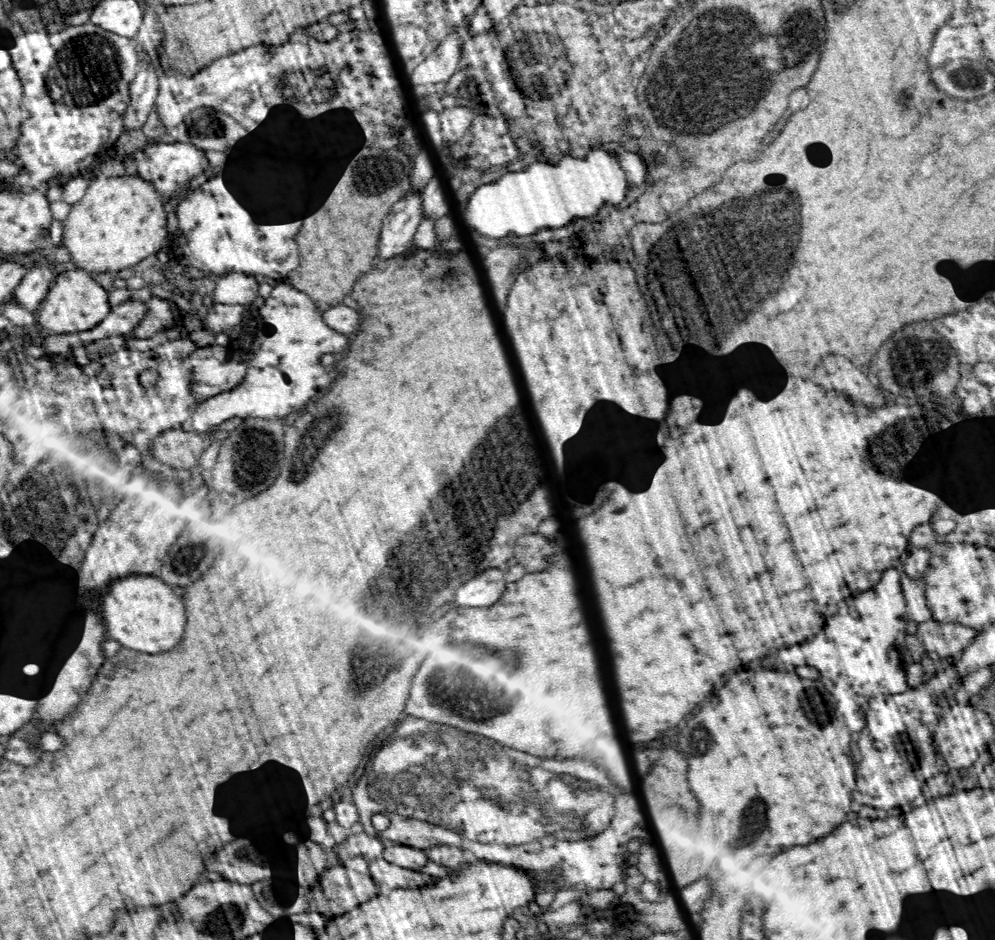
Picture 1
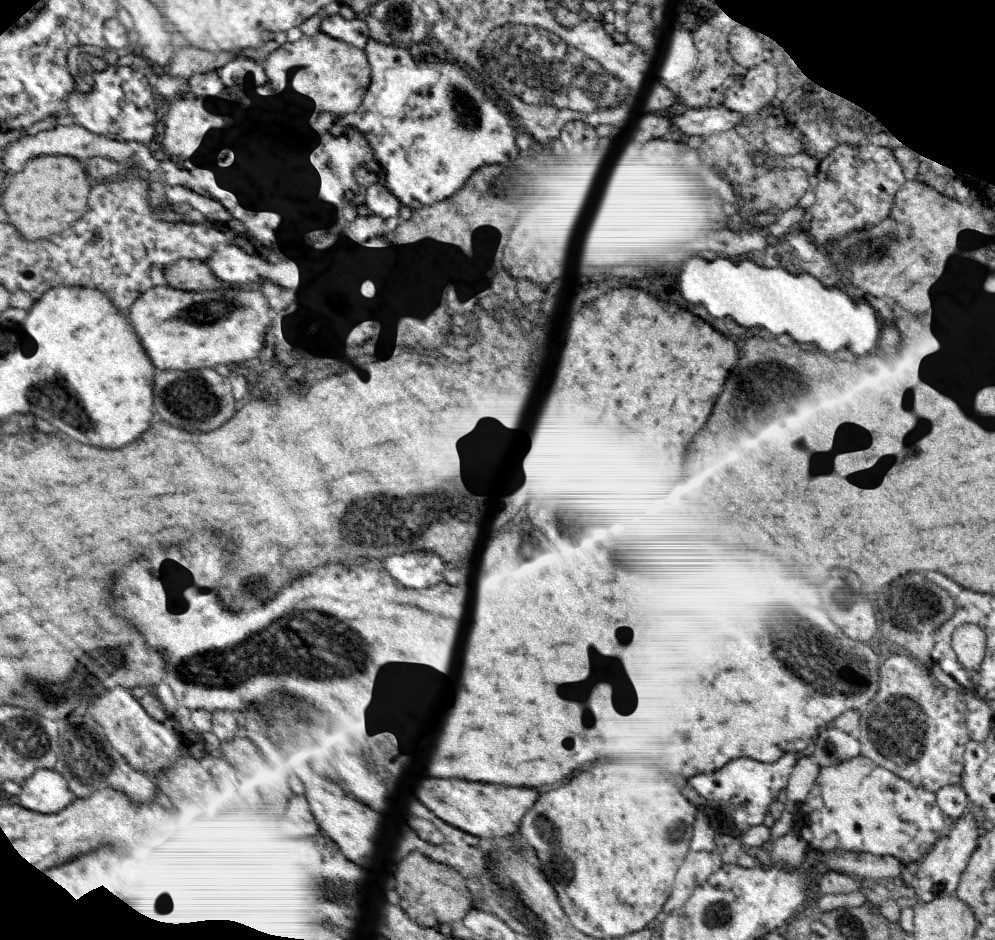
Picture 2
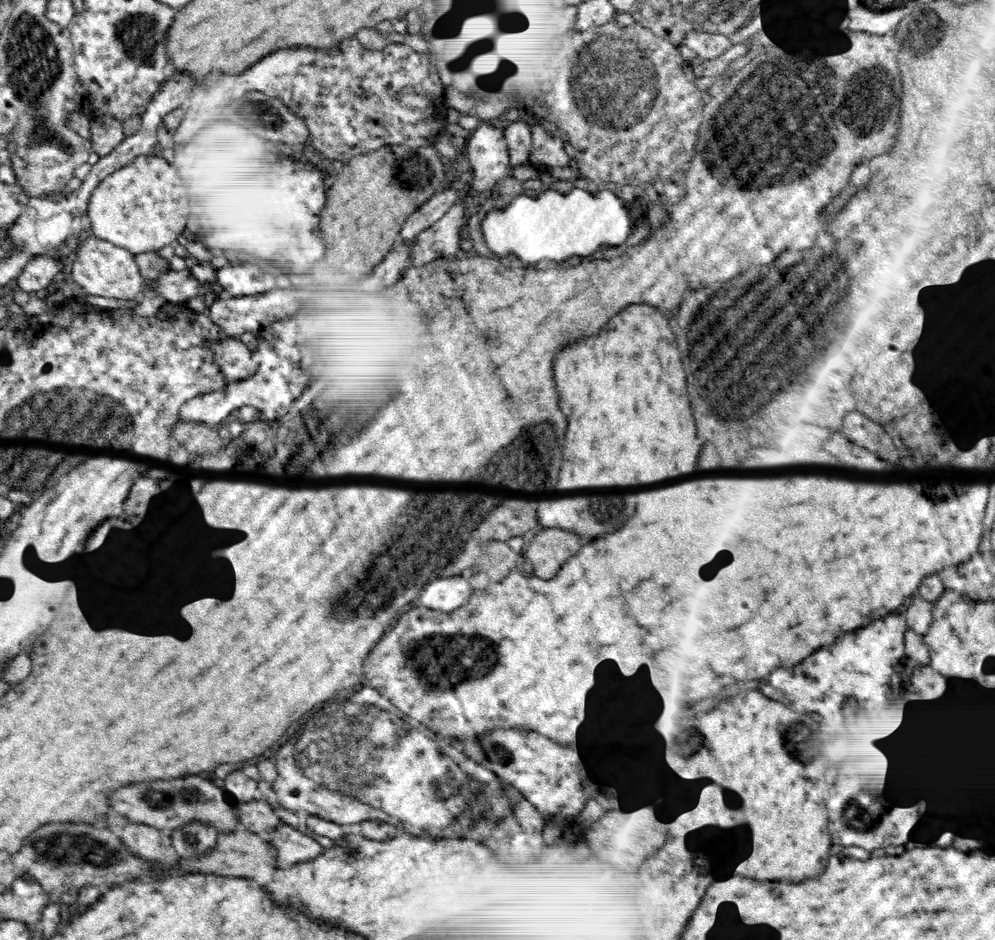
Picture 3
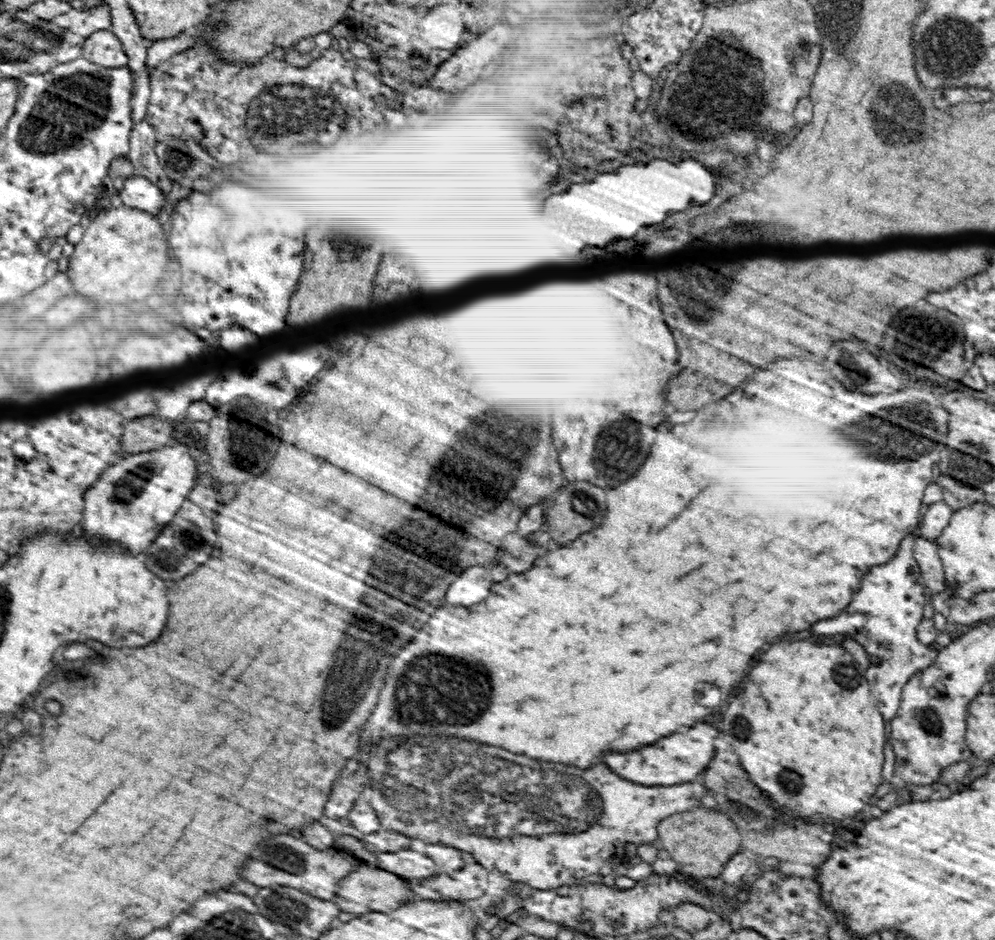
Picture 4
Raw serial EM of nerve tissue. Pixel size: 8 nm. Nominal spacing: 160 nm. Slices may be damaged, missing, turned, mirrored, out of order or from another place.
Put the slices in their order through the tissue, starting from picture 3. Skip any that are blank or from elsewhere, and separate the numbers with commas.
3, 1, 4, 2

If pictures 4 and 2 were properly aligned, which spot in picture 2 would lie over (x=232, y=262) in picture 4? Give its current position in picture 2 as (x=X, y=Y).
(x=403, y=137)

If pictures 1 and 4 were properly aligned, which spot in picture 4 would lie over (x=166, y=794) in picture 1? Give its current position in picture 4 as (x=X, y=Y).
(x=164, y=795)

